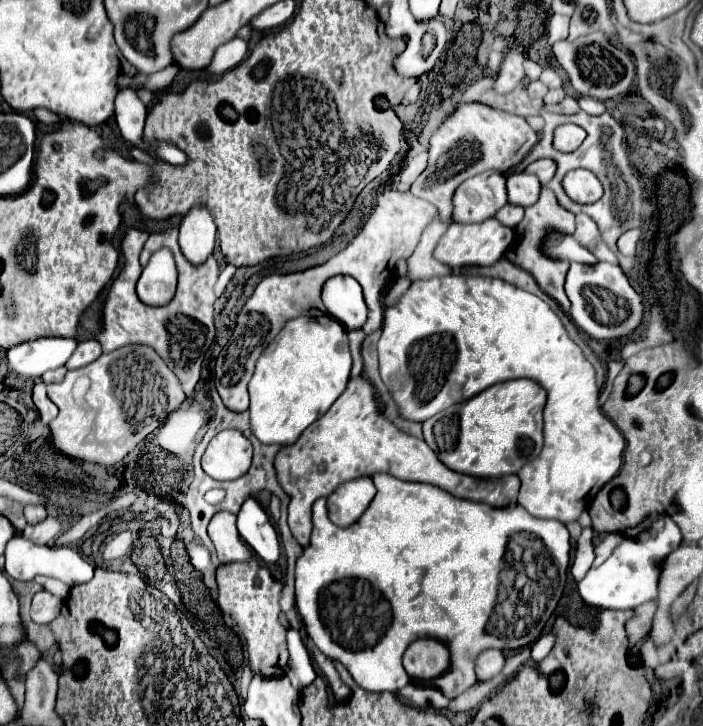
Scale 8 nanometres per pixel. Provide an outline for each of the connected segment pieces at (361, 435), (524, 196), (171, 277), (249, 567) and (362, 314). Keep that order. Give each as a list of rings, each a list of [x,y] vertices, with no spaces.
[[[355,376],[349,380],[347,390],[335,400],[335,404],[329,408],[327,414],[317,418],[301,436],[297,442],[289,446],[281,446],[281,450],[275,456],[275,472],[279,486],[289,494],[289,528],[295,536],[295,540],[301,546],[307,546],[311,536],[311,506],[321,496],[331,496],[333,490],[349,480],[363,478],[363,476],[375,476],[375,474],[391,474],[401,480],[409,482],[427,482],[443,488],[445,492],[473,500],[483,502],[495,508],[503,508],[509,504],[515,504],[517,492],[519,492],[519,478],[517,476],[503,476],[497,480],[485,480],[485,478],[473,478],[459,472],[449,470],[439,462],[435,452],[419,438],[405,434],[399,430],[391,420],[387,420],[375,400],[375,388],[373,384],[363,378]]]
[[[509,174],[507,178],[507,192],[509,192],[509,204],[515,206],[533,206],[539,200],[541,184],[537,176],[533,174]]]
[[[159,248],[151,254],[137,282],[137,296],[143,304],[163,306],[175,296],[177,268],[169,248]]]
[[[251,558],[251,562],[241,562],[241,564],[235,562],[227,566],[219,566],[217,584],[219,584],[217,606],[235,620],[241,634],[245,636],[247,654],[249,654],[253,672],[263,674],[263,676],[283,676],[287,670],[287,660],[289,660],[287,644],[285,644],[287,630],[279,624],[279,612],[281,612],[279,598],[281,598],[283,584],[275,580],[265,568],[265,564],[257,558]]]
[[[335,276],[327,280],[323,286],[323,304],[347,330],[359,330],[367,320],[361,286],[351,276]]]

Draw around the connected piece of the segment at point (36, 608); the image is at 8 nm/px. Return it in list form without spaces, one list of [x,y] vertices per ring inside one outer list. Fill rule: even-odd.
[[[41,590],[33,596],[33,604],[31,604],[31,620],[37,624],[49,624],[51,620],[55,620],[59,616],[61,610],[61,600],[57,596],[53,596],[47,590]]]

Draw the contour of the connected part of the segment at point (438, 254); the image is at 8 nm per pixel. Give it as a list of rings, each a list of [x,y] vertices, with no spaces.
[[[489,218],[481,224],[449,224],[447,232],[441,236],[433,250],[433,258],[455,268],[455,266],[493,266],[499,258],[503,258],[507,246],[513,240],[513,230],[505,228],[495,218]]]

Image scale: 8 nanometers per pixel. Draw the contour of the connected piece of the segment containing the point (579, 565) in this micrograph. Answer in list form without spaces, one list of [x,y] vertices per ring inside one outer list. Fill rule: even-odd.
[[[583,528],[579,540],[577,540],[577,546],[575,546],[575,558],[573,558],[573,564],[571,564],[571,574],[573,574],[573,580],[579,582],[587,570],[591,568],[593,564],[593,530],[591,528]]]

